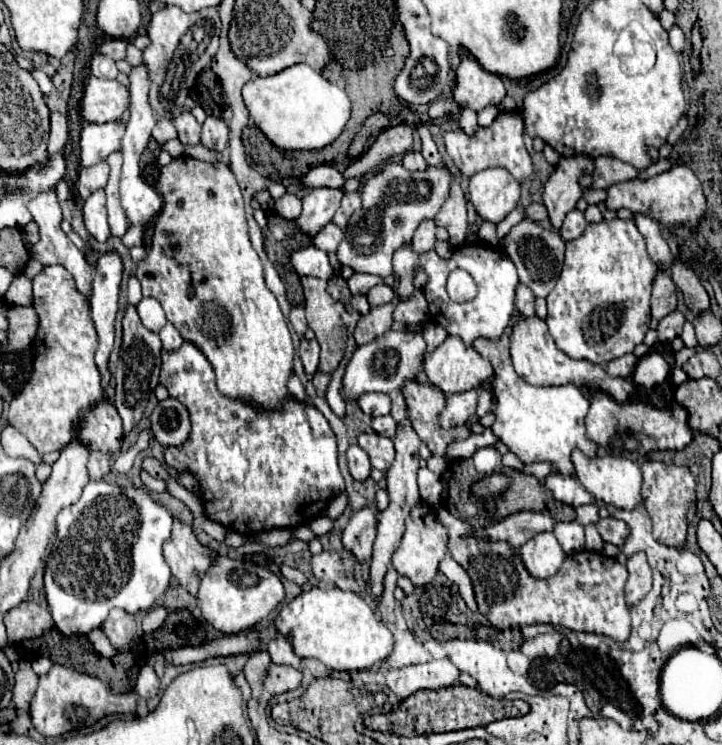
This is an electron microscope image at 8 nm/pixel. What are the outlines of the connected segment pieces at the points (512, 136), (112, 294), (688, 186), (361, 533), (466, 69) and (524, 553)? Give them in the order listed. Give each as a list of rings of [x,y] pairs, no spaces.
[[[518,111],[500,113],[494,119],[492,127],[488,127],[488,129],[478,127],[474,137],[464,135],[464,131],[446,131],[444,143],[446,143],[446,151],[452,159],[452,163],[466,177],[472,177],[474,173],[488,169],[488,167],[504,167],[512,175],[516,175],[516,179],[526,181],[532,175],[532,159],[530,159],[526,145],[522,141],[522,129],[524,129],[524,123],[522,123],[522,115]]]
[[[116,253],[100,255],[96,271],[94,271],[94,293],[90,299],[92,321],[98,333],[98,349],[96,349],[96,367],[102,375],[102,389],[110,383],[108,357],[114,343],[114,319],[118,311],[118,291],[122,281],[122,261]]]
[[[672,167],[672,169],[668,169],[656,177],[650,177],[646,181],[630,179],[630,181],[614,183],[606,189],[606,193],[608,193],[608,199],[606,199],[608,209],[618,211],[620,207],[624,207],[630,211],[638,211],[652,219],[658,219],[666,227],[686,223],[692,229],[696,229],[700,217],[706,211],[706,199],[702,193],[702,185],[688,167]]]
[[[374,507],[354,513],[342,533],[344,549],[362,563],[368,563],[372,557],[372,545],[376,539],[376,513],[378,511]]]
[[[474,57],[462,59],[456,71],[456,89],[454,99],[468,103],[476,113],[488,105],[500,105],[506,97],[506,87],[502,79],[494,73],[488,73]]]
[[[554,533],[534,535],[518,549],[518,555],[524,559],[530,575],[536,579],[548,579],[556,575],[566,559],[566,553]]]

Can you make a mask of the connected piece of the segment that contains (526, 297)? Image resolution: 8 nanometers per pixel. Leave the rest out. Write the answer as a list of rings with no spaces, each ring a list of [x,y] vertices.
[[[518,283],[516,287],[516,311],[526,315],[526,317],[532,317],[534,315],[534,293],[530,287]]]

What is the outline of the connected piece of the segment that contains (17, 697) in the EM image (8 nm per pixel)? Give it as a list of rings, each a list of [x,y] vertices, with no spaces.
[[[22,661],[20,669],[16,671],[16,685],[14,685],[14,697],[12,697],[14,707],[20,711],[28,711],[28,705],[36,693],[36,687],[38,687],[38,677],[32,671],[32,665]]]

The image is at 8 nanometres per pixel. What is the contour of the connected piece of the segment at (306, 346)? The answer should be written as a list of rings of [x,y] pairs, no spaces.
[[[302,339],[302,343],[300,343],[300,359],[302,359],[304,371],[308,375],[314,375],[316,369],[318,369],[318,353],[320,353],[320,347],[318,347],[316,339],[312,339],[312,341]]]

